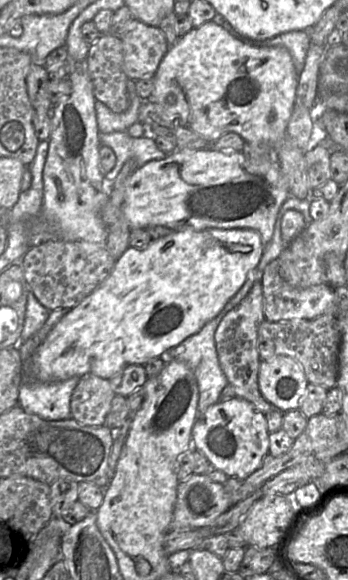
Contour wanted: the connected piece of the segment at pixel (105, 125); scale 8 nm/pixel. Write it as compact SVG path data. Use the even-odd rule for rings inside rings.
M129 78L127 80L129 106L125 111L115 113L101 101L95 101L97 126L100 133L126 131L128 127L138 121L138 113L142 100L136 92L135 81Z

